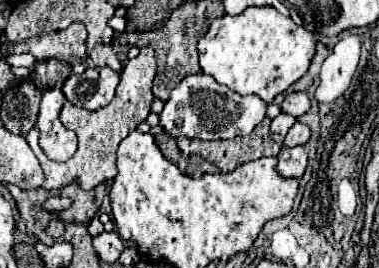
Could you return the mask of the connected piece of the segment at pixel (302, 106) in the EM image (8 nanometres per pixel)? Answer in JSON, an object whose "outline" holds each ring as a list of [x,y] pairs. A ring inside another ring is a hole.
{"outline":[[[292,92],[292,94],[286,94],[286,98],[284,98],[284,102],[282,102],[280,108],[282,108],[282,112],[292,114],[292,116],[298,118],[300,114],[308,112],[310,100],[308,100],[306,92]]]}

